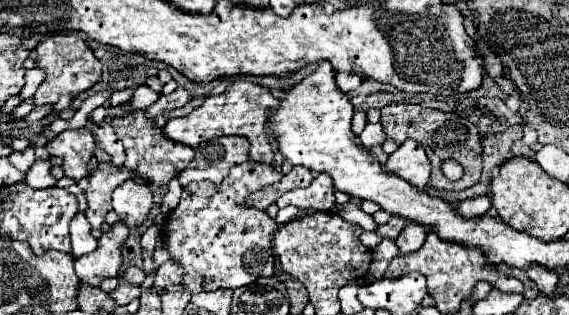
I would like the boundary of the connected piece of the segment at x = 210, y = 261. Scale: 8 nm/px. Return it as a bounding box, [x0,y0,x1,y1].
[163,162,281,294]

